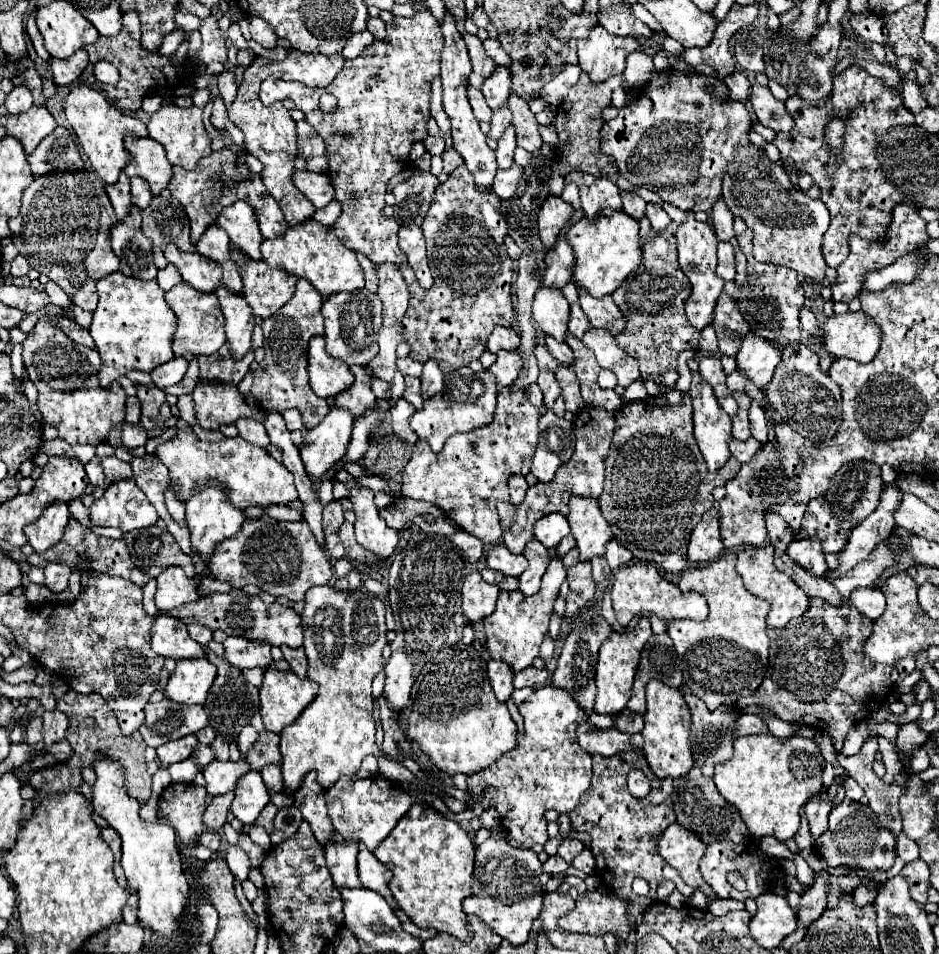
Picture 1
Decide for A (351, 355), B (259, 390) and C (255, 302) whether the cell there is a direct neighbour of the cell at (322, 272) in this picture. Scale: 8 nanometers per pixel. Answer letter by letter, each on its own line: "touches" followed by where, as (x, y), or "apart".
A: touches (344, 291)
B: touches (313, 286)
C: touches (280, 267)

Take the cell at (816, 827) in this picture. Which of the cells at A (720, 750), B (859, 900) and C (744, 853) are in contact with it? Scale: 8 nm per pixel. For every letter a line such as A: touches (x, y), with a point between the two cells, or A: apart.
A: apart
B: apart
C: apart

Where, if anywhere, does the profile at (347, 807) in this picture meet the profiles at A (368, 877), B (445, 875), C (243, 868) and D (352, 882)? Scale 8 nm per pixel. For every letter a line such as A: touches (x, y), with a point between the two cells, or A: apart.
A: touches (366, 847)
B: touches (395, 824)
C: apart
D: touches (354, 842)

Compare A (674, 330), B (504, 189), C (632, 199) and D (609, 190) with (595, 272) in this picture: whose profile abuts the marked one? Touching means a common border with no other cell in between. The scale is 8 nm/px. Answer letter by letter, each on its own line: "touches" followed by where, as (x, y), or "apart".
A: touches (633, 271)
B: apart
C: touches (630, 214)
D: touches (601, 211)

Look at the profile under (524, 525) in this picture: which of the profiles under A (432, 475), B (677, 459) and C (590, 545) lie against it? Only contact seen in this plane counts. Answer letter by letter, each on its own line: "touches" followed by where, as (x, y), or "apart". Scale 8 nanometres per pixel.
A: touches (499, 519)
B: touches (606, 456)
C: touches (581, 496)

